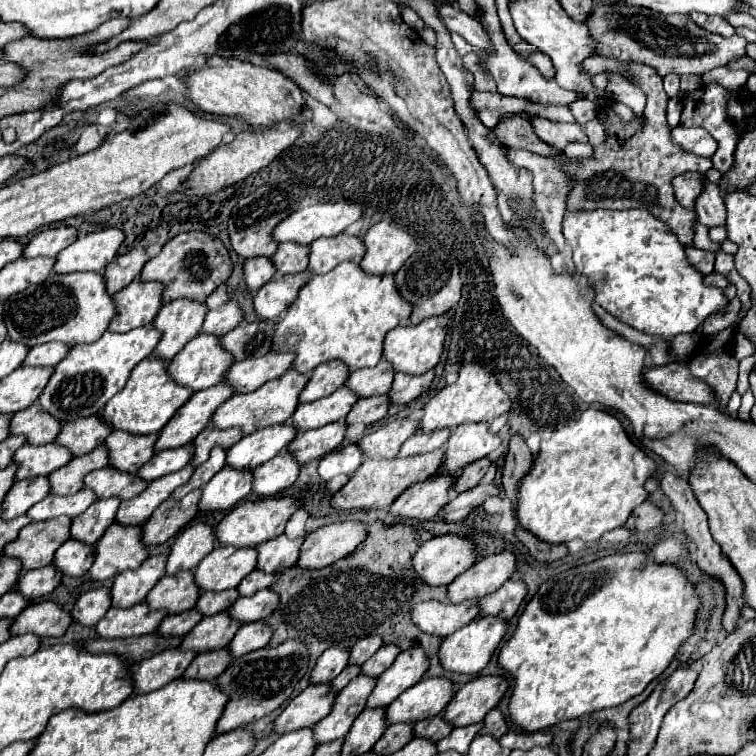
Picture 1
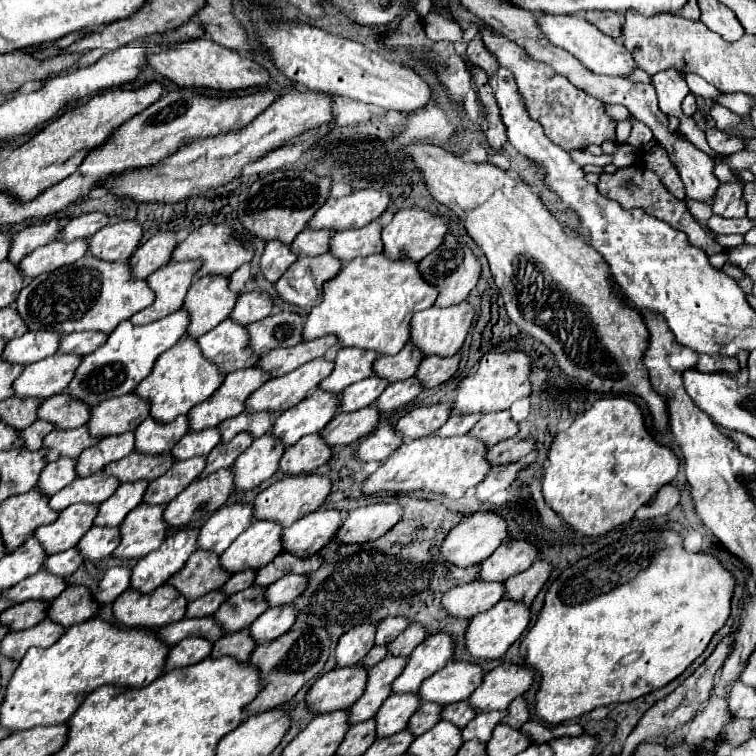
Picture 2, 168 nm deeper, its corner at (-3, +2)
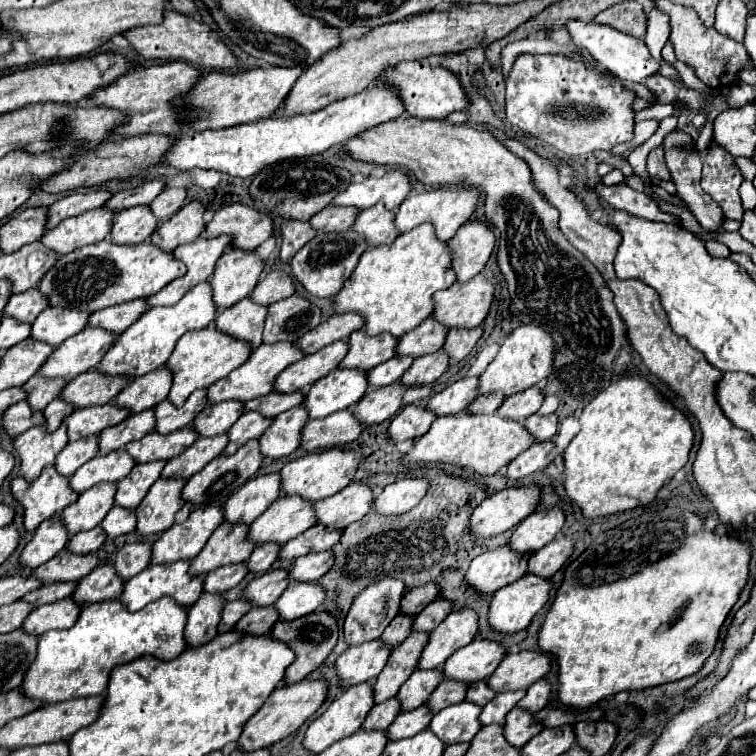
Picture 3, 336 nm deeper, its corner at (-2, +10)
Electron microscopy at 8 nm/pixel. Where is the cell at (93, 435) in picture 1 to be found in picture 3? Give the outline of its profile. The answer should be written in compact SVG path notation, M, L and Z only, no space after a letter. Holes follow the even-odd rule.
M163 366L159 370L153 370L149 374L137 376L125 390L119 392L115 402L119 406L131 408L131 412L141 412L147 408L155 408L161 400L167 398L173 384L171 372Z

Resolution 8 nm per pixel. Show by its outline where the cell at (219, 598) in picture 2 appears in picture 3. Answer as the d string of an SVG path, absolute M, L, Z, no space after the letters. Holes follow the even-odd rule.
M247 562L239 564L227 564L223 568L217 568L215 572L209 572L205 578L205 592L227 592L229 588L237 586L247 576Z

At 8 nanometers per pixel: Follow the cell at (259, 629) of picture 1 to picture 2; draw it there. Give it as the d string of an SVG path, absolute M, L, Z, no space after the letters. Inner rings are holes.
M290 604L268 608L264 614L260 614L248 626L248 630L256 644L270 642L270 640L276 640L278 636L282 636L284 632L288 632L294 624L294 618L296 618L296 612L292 612Z

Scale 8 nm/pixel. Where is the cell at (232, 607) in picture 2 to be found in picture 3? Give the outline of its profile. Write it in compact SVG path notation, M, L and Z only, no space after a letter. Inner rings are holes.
M273 568L257 578L253 578L247 588L243 598L253 602L255 606L267 606L267 604L275 604L275 600L285 592L285 588L289 586L289 570L285 568Z

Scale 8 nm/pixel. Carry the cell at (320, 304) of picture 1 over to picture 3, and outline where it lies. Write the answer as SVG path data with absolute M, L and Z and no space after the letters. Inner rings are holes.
M419 224L403 232L395 242L371 246L361 256L355 272L335 296L335 312L359 312L365 316L365 332L371 336L389 332L401 338L433 314L433 294L449 288L457 280L451 270L451 260L453 252L447 248L447 242L437 238L433 224Z

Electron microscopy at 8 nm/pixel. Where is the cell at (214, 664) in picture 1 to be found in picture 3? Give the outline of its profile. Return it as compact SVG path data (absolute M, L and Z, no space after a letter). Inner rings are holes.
M275 604L271 606L255 606L251 608L235 626L239 632L255 632L257 636L269 634L273 624L279 620L279 612L275 608Z

